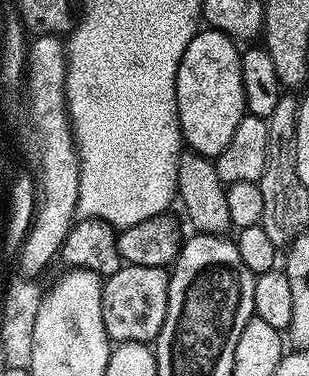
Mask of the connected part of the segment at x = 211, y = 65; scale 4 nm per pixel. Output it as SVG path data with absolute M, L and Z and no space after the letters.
M202 28L187 43L183 59L179 63L175 91L177 114L181 124L181 136L190 150L201 156L215 159L231 143L235 127L245 116L241 53L238 42L217 29Z

